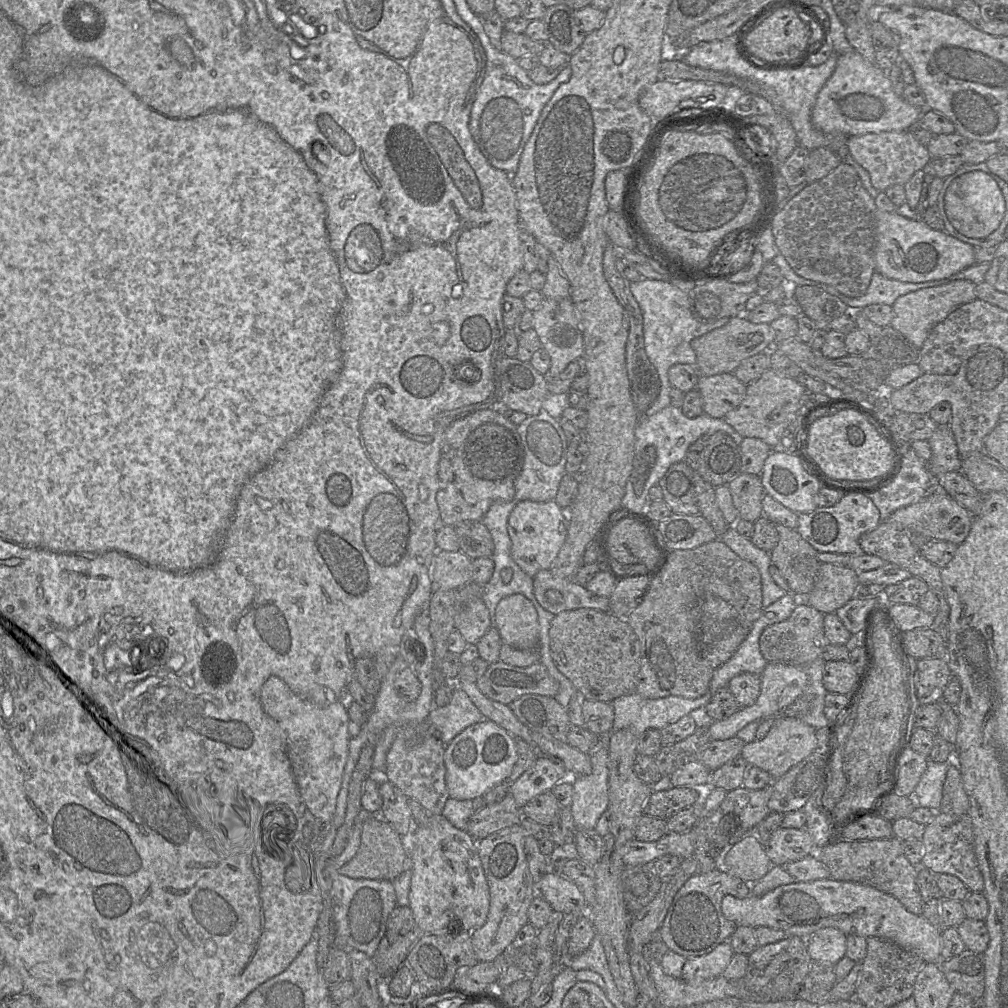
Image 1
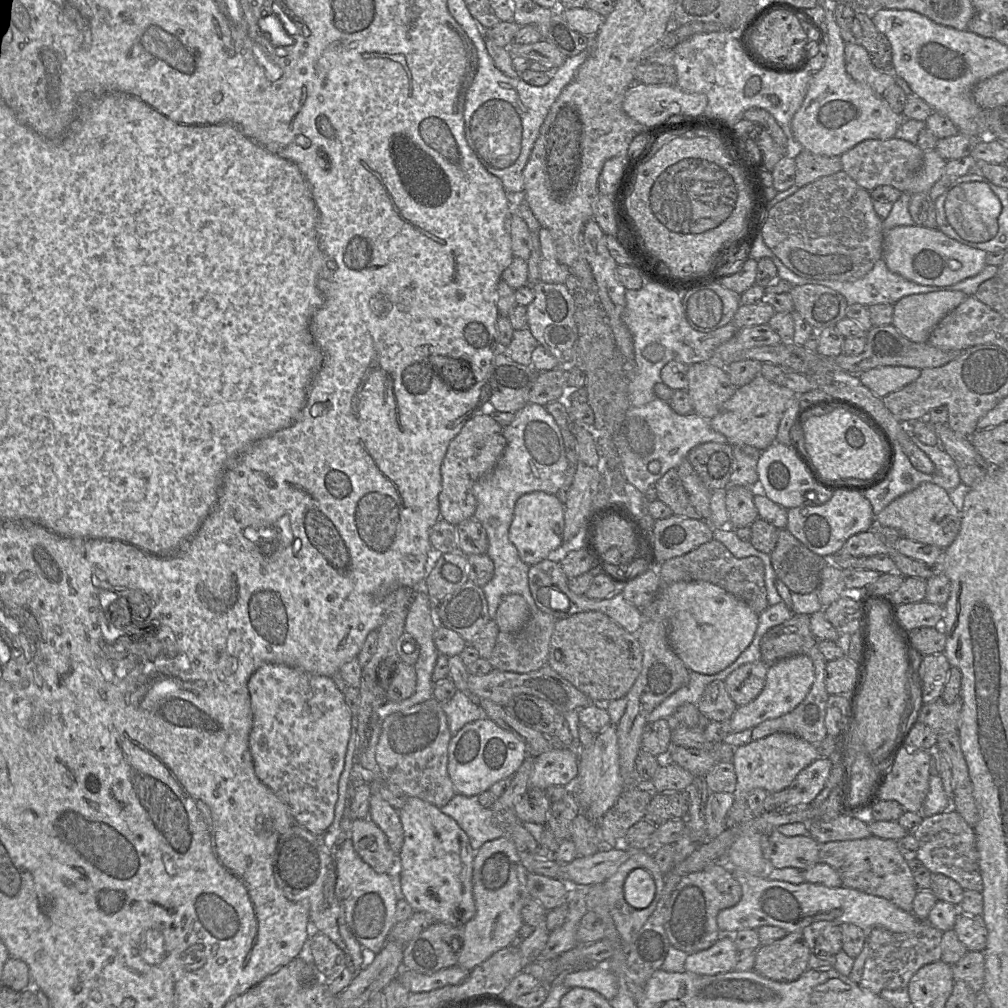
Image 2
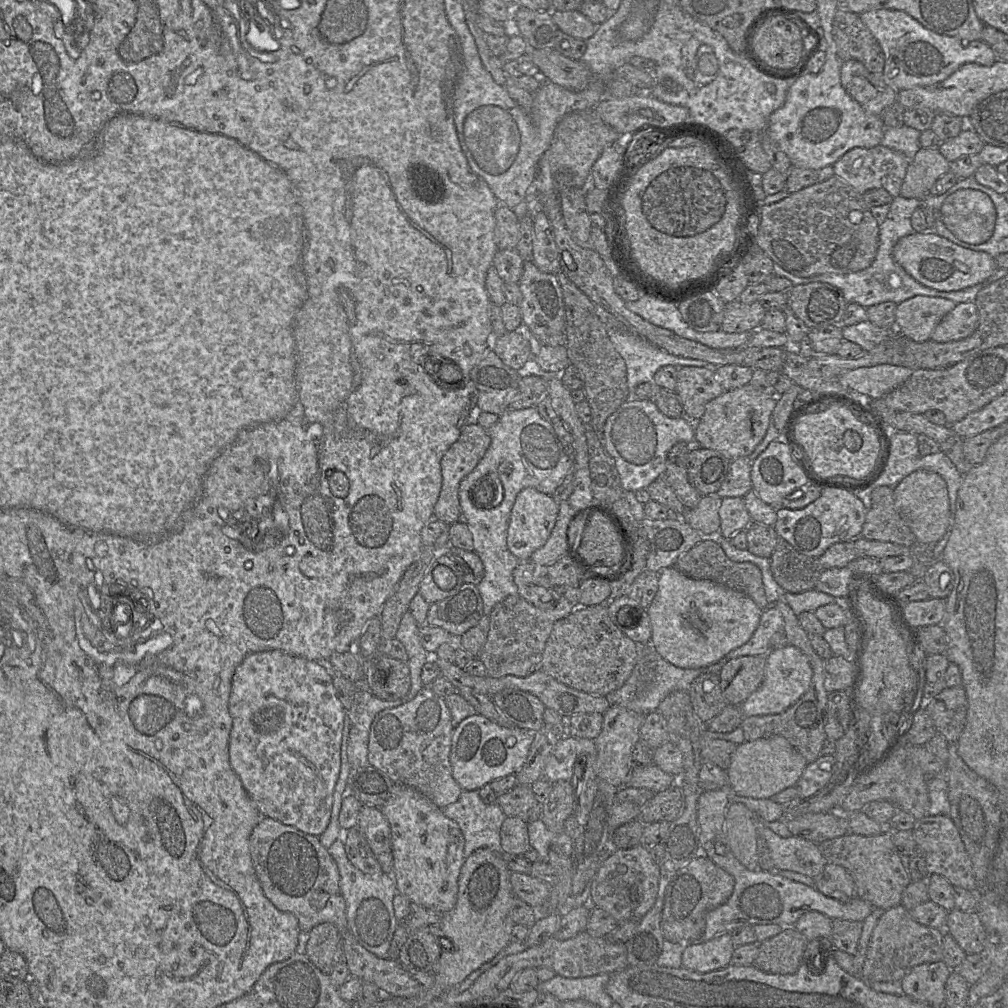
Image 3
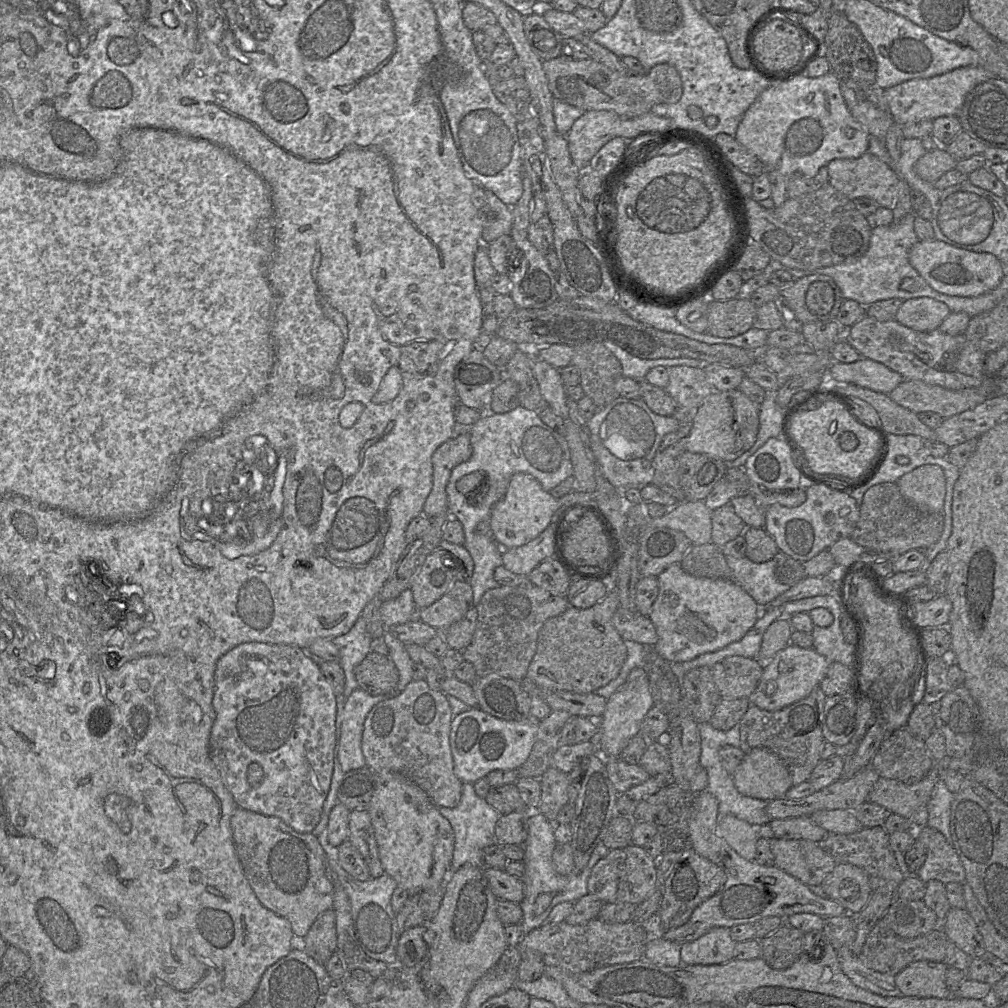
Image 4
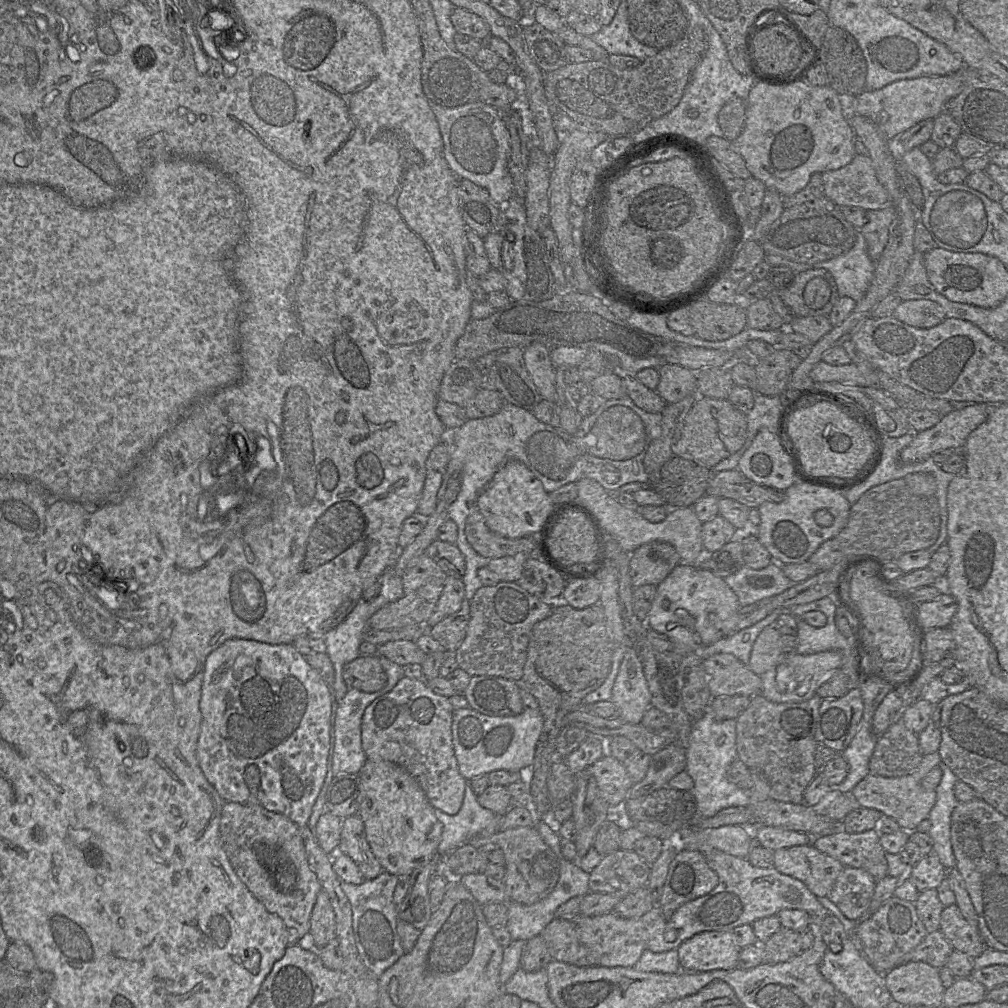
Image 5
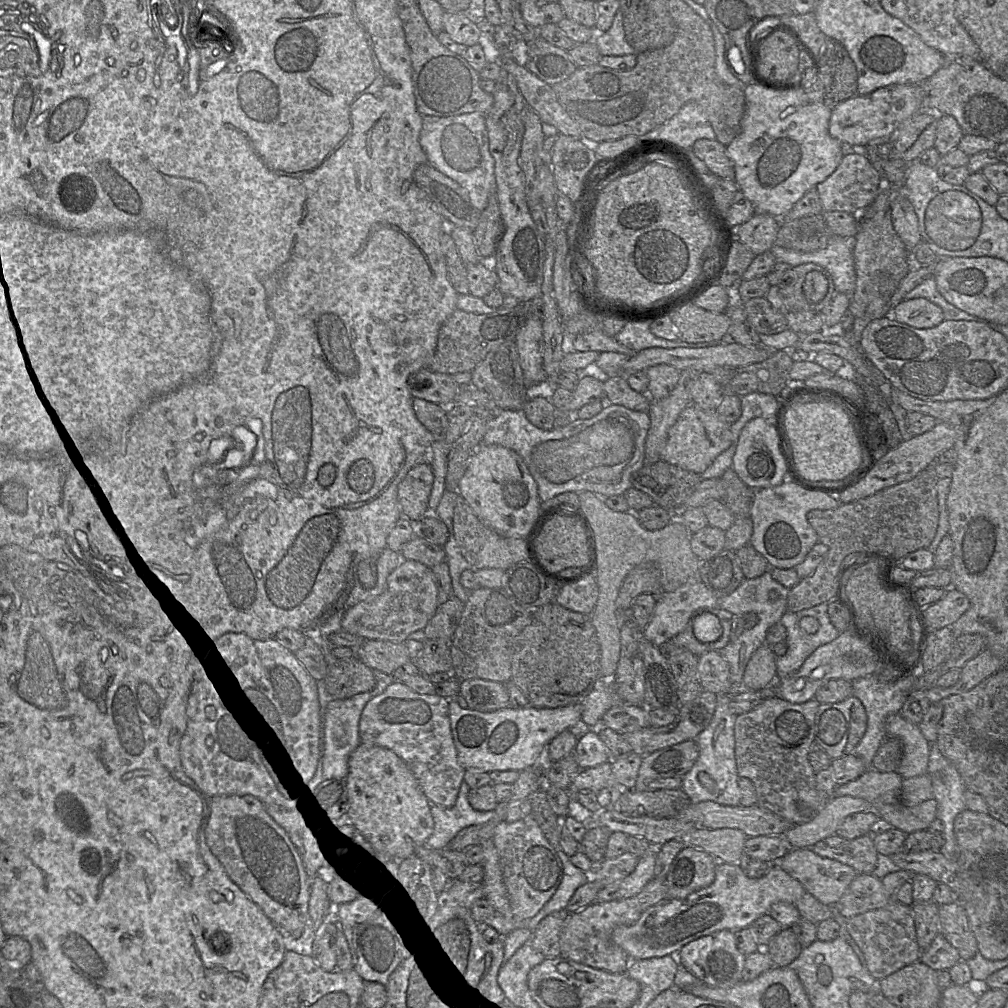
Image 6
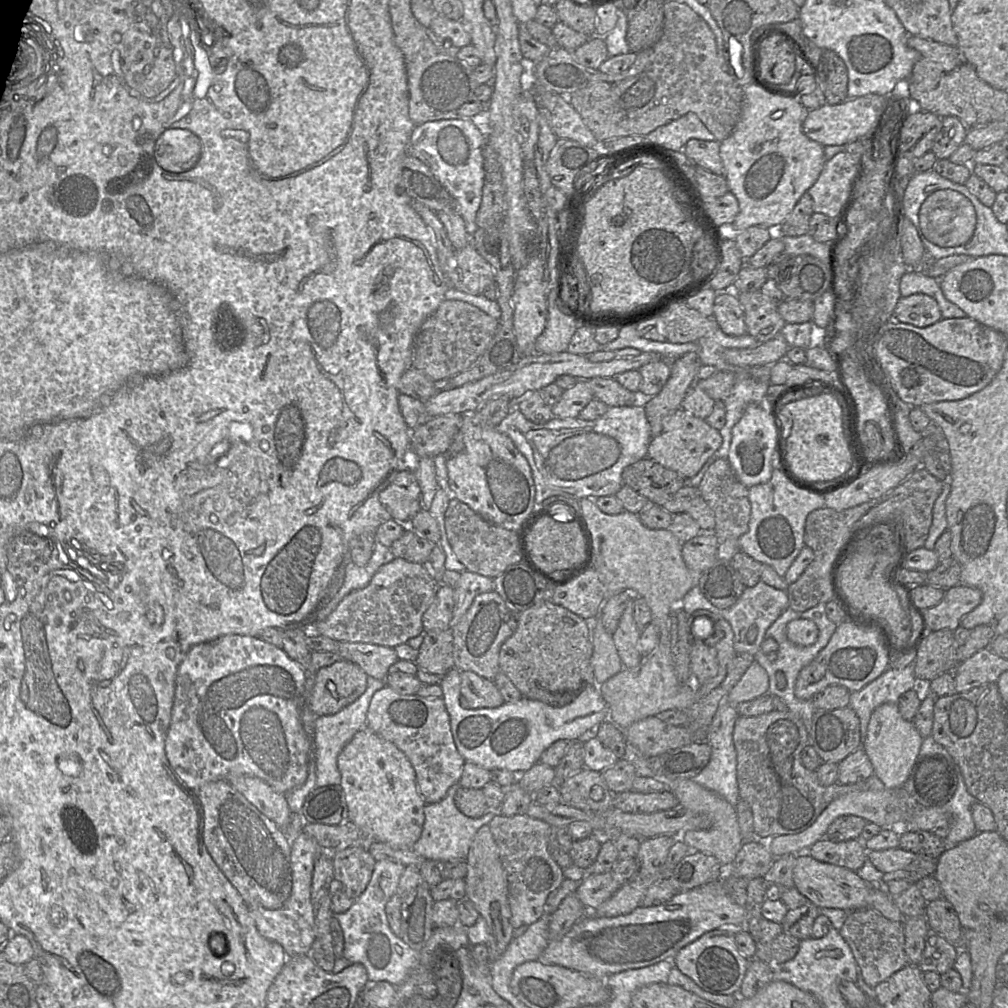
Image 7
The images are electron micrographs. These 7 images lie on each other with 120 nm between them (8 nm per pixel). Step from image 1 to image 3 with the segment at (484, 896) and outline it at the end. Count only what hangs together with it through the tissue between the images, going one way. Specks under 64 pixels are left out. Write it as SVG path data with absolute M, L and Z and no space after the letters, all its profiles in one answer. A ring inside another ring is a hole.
M394 785L391 796L380 807L391 829L391 846L394 878L397 892L405 896L411 903L431 908L441 914L451 911L457 902L458 878L465 862L465 839L458 824L447 818L442 809L430 801L418 790L405 785Z

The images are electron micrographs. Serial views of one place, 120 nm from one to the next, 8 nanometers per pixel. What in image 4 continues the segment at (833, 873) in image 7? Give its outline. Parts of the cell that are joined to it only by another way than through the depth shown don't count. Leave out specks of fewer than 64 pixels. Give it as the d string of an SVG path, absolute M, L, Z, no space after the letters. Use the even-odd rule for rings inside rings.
M770 839L775 866L807 886L821 885L836 861L817 842L797 839Z

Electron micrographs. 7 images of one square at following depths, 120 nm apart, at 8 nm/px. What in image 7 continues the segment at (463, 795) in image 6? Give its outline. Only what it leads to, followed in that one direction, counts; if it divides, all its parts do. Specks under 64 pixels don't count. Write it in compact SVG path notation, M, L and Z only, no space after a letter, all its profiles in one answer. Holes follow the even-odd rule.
M459 781L452 785L445 797L437 803L426 804L424 807L425 822L420 838L412 849L426 859L445 863L450 860L466 860L472 840L476 832L492 821L499 811L491 811L479 817L471 818L464 815L455 805L454 796L461 787Z

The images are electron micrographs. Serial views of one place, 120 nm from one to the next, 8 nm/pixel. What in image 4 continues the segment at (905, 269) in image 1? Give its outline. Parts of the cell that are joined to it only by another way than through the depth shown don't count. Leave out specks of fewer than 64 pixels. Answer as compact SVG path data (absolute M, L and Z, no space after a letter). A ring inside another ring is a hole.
M937 239L917 242L909 251L909 262L934 290L959 297L975 297L994 290L1007 269L991 253L956 248Z

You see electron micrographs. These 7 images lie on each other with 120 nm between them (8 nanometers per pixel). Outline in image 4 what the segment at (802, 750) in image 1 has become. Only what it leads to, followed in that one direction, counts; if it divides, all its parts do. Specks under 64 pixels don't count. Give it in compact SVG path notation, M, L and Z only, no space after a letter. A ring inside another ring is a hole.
M754 748L746 753L732 778L742 795L764 801L785 797L793 786L784 762L764 748Z

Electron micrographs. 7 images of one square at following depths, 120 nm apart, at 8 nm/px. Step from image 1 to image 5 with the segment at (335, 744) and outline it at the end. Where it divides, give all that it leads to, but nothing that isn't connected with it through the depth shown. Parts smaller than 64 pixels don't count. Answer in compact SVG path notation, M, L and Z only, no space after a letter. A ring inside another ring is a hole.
M229 639L214 649L205 663L199 703L202 722L196 746L199 767L223 801L260 805L269 811L285 815L298 826L305 826L308 824L313 805L327 775L331 707L328 685L292 644L269 644L250 639Z

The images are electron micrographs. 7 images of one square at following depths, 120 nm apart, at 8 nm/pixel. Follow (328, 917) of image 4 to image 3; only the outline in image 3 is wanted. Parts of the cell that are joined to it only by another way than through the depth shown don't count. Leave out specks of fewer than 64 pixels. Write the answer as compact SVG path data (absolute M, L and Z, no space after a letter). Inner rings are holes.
M329 922L313 927L305 955L322 973L329 975L343 961L342 938L337 928Z

